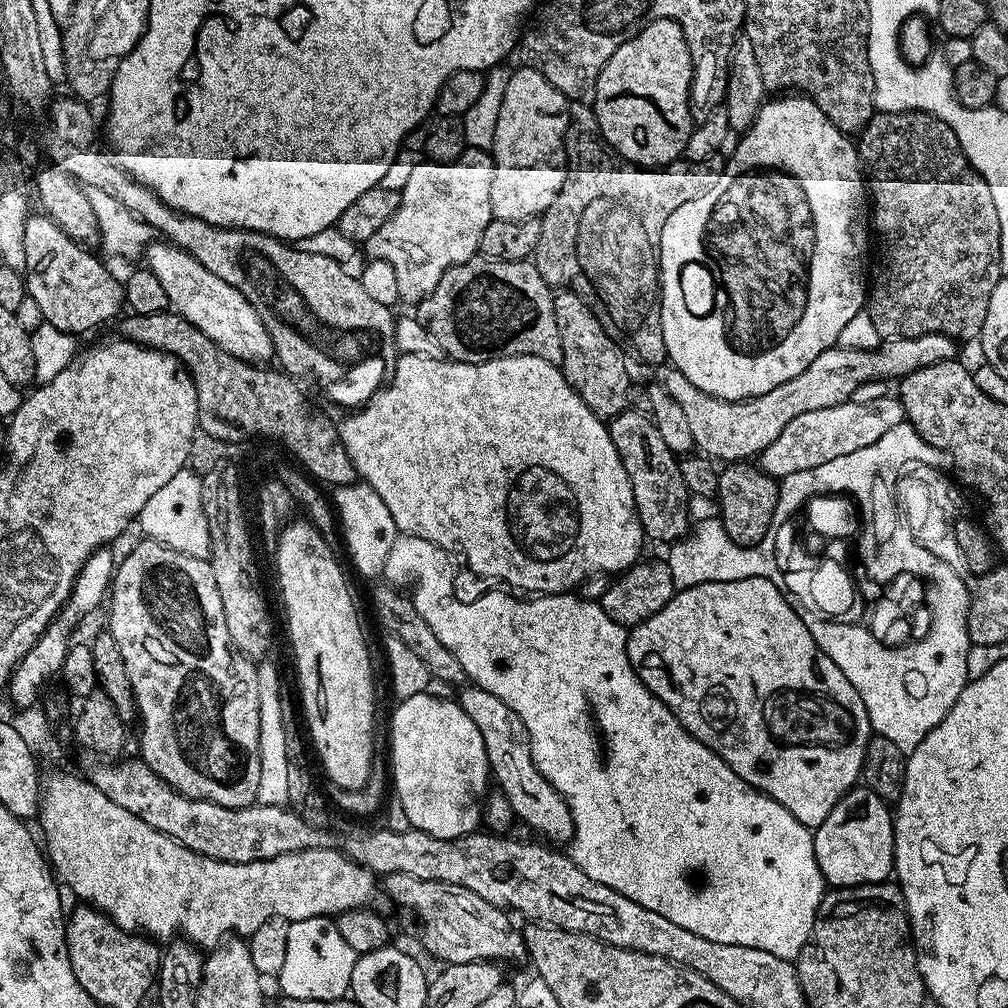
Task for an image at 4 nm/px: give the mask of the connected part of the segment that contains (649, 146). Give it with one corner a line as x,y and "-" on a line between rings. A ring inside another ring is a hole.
658,20
658,21
651,21
649,24
645,25
645,26
641,29
641,31
640,31
640,33
639,33
638,36
639,36
640,41
641,41
642,39
644,39
644,41
642,41
641,44
638,44
639,42
636,42
636,43
629,42
629,43
627,43
627,44
624,44
623,46
621,46
620,49
616,49
615,52
614,52
614,54
613,54
613,56
609,58
609,61
608,61
608,62
606,62
606,64
604,65
604,69
602,69
601,72
600,72
600,73
598,74
598,76
597,76
597,80
596,80
596,96
593,97
593,99
591,100
590,107
591,107
591,109
592,109
593,113
594,113
594,119
595,119
595,121
596,121
596,125
597,125
597,127
600,128
600,133
602,133
602,134
604,135
604,142
605,142
605,144
606,144
609,148
611,148
613,152
615,152
615,153
619,154
620,156
622,156
623,159
626,160
627,162
629,162
629,164
631,164
631,165
639,165
640,167
645,168
645,169
659,169
661,166
668,166
668,165
671,165
673,162
676,162
676,161
672,161
672,162
671,162
671,160
676,160
676,159
678,159
678,158
681,159
681,157
684,156
684,147
685,147
686,145
688,145
688,139
692,137
692,134
693,134
693,131
694,131
694,121
693,121
693,118
692,118
692,105
691,105
691,103
690,103
690,100
689,100
688,95
689,95
690,89
691,89
691,87
692,87
692,77
693,77
693,75
694,75
694,69
693,69
693,66
692,66
692,59
690,58
690,54
688,53
688,45
685,44
685,43
683,43
683,42
680,42
680,41
683,41
684,32
683,32
682,29
680,29
680,25
677,24
676,21
674,21
674,20
-
628,80
629,80
629,82
632,83
632,84
640,84
640,88
641,88
641,90
644,91
644,92
650,91
651,88
656,88
656,87
658,87
659,84
662,83
663,80
665,80
665,82
668,83
668,88
669,88
669,90
672,91
672,96
671,96
671,94
668,93
668,92
662,93
661,96
660,96
660,100
651,100
651,98
648,97
647,94
644,93
644,92
632,92
632,93
630,93
629,96
628,96

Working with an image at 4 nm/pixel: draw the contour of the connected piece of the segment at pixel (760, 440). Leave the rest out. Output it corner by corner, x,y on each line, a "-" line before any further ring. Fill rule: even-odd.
939,332
895,337
892,340
896,343
896,352
881,352
878,348
875,351
839,346
828,348
818,354
818,358
814,358
814,362
810,362
810,366
806,366
798,378
790,378
790,382
782,382
782,386
774,386
774,390
766,390
766,394
749,400
723,400
711,396
698,390
694,382
675,375
663,377
662,383
670,396
678,402
678,406
682,406
686,422
690,422
692,443
705,452
705,457
713,461
744,462
756,458
752,456
759,452
767,453
778,434
782,434
782,430
786,430
786,426
790,426
798,414
806,414
806,410
822,410
846,404
857,395
856,391
863,384
870,383
875,376
893,376
893,379
899,380
922,366
953,360
958,354
957,341

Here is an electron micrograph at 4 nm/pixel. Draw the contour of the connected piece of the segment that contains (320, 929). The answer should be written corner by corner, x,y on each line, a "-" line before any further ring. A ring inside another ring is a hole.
315,916
293,920
290,939
286,941
286,963
278,977
281,993
299,1000
343,1000
352,987
357,955
350,950
346,938
338,934
335,919

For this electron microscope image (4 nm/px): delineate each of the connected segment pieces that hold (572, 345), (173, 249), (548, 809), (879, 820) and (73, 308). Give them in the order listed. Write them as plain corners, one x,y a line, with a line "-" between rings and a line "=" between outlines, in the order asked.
560,290
553,295
554,318
558,322
558,338
562,338
564,355
562,371
568,385
601,418
619,416
628,404
628,364
620,347
606,334
602,322
585,297
571,290
=
153,242
146,249
146,267
154,274
154,278
158,278
162,290
166,290
171,311
186,318
186,322
198,326
198,330
202,330
202,334
222,350
249,362
268,362
273,359
272,339
252,303
237,288
230,286
230,282
222,282
218,274
210,274
210,270
206,270
206,266
202,266
202,262
195,260
186,250
167,242
=
497,703
500,721
496,726
500,736
485,735
484,745
490,765
491,775
500,783
499,791
508,799
515,819
529,824
545,841
560,846
560,843
571,841
574,834
574,818
570,814
570,806
564,796
548,781
539,770
532,757
532,746
528,743
528,735
524,731
524,723
510,706
=
867,786
845,791
822,826
815,829
812,841
824,883
833,889
882,884
893,875
894,816
886,801
=
45,214
29,215
24,235
26,246
26,292
44,315
44,323
58,326
58,330
80,334
84,324
104,324
111,316
119,317
120,308
125,307
124,286
118,279
112,277
112,272
96,256
91,256
89,249
83,244
75,244
66,233
61,230
51,217

